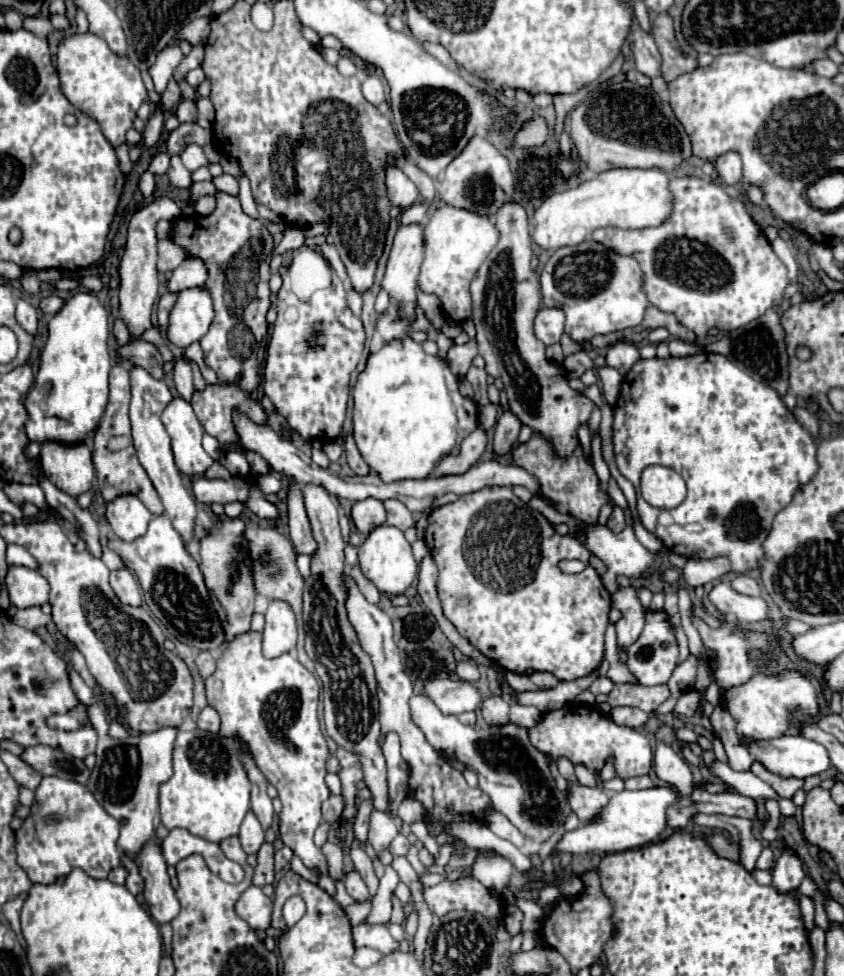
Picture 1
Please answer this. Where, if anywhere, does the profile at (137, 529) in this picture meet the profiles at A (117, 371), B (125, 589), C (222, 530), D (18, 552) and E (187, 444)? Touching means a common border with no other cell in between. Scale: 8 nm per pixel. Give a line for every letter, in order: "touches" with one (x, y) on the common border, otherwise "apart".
A: touches (136, 497)
B: apart
C: apart
D: apart
E: apart

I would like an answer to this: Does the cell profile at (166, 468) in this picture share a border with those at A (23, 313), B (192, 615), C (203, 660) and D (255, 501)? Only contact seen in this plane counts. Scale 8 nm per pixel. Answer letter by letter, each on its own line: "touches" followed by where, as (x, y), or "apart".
A: apart
B: touches (176, 530)
C: apart
D: apart

